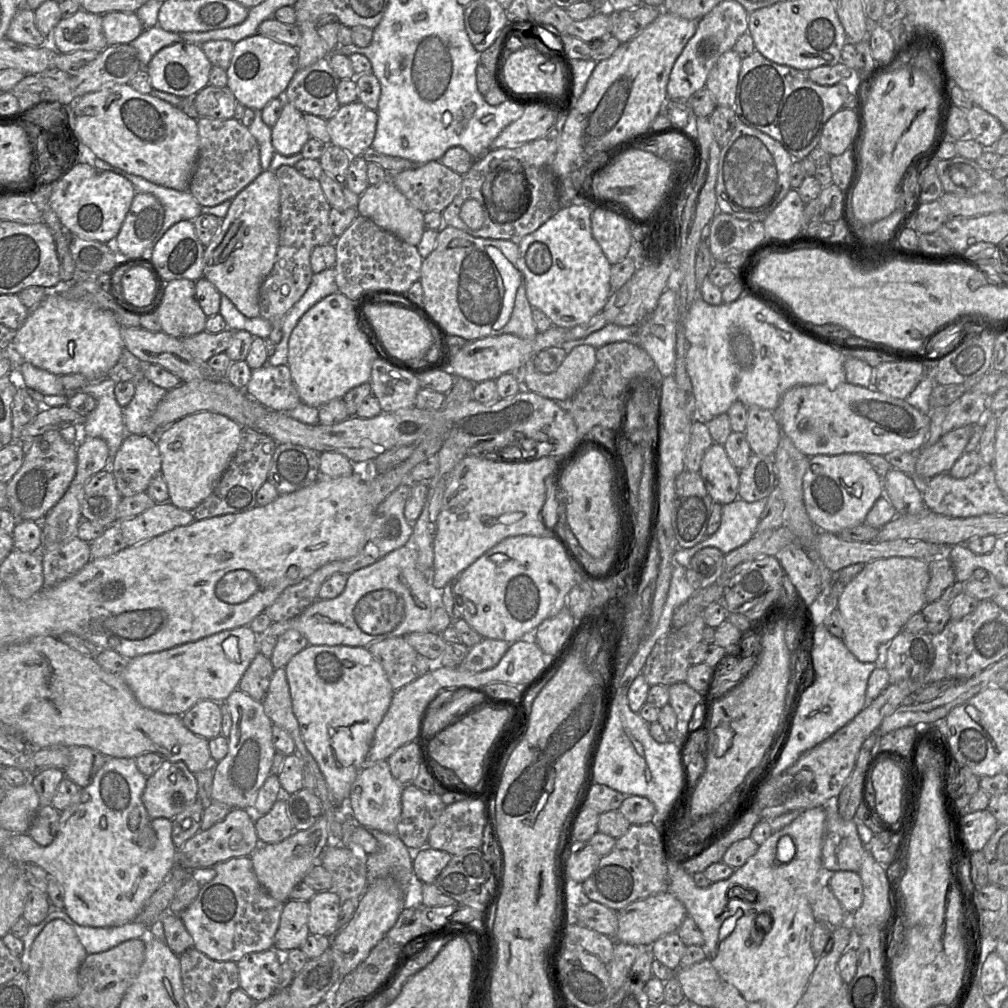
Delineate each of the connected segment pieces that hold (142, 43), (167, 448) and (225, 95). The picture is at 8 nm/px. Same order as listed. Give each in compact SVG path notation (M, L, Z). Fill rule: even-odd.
M159 26L146 28L142 34L130 44L138 51L142 69L147 69L155 54L161 49L182 42L178 33L163 30Z
M201 411L175 421L157 435L161 473L168 487L169 502L191 511L213 492L238 449L241 428L225 415Z
M207 85L193 97L194 109L199 117L211 119L231 119L237 100L231 90L225 87Z

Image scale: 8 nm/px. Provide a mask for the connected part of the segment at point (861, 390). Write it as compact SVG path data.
M847 381L835 389L823 384L795 386L783 394L773 412L782 433L808 457L844 453L884 456L893 451L917 453L930 430L929 416L905 400Z

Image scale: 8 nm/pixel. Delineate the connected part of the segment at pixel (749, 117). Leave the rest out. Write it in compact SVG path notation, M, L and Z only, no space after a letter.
M755 50L750 56L742 59L734 105L739 122L778 141L795 161L802 161L818 147L825 123L843 109L844 102L849 96L847 85L843 83L832 86L819 85L809 79L807 72L776 64Z

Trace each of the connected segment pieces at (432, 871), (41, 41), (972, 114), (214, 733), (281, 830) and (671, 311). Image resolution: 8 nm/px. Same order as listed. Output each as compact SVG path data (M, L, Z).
M425 846L413 851L413 871L423 884L434 884L437 876L451 860L449 853Z
M21 5L6 33L6 38L23 45L42 46L48 43L35 25L34 11Z
M979 106L967 111L970 138L979 142L985 149L992 149L1004 128L993 115Z
M200 700L181 716L184 725L196 735L207 740L221 735L222 710L215 700Z
M278 799L268 813L262 816L254 815L254 820L260 844L279 843L295 831L285 799Z
M665 289L661 294L657 307L641 324L634 326L618 326L607 324L602 329L589 336L577 340L562 343L561 348L567 354L576 346L590 345L598 349L604 345L615 342L630 342L644 349L653 359L662 377L673 375L675 367L675 341L676 341L676 293L671 289Z

